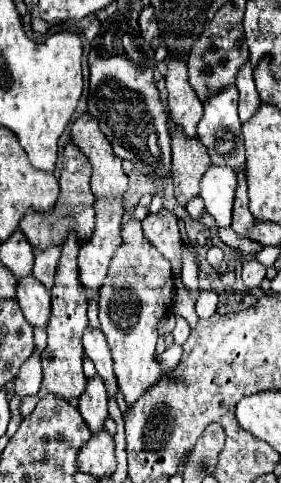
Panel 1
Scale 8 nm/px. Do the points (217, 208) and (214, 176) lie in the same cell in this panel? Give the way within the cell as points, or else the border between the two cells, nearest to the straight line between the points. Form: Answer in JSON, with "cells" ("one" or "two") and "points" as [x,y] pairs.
{"cells":"one","points":[[214,192]]}

